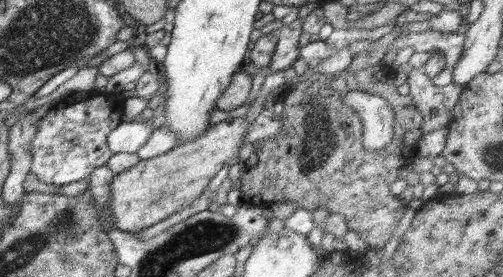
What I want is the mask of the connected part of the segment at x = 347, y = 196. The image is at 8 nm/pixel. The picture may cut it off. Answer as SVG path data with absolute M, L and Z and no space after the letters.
M376 64L374 66L369 66L365 69L358 70L354 73L348 73L347 69L341 72L336 72L334 74L314 74L308 80L304 82L300 82L298 86L290 91L290 93L286 93L286 97L283 100L283 111L280 115L280 127L282 130L278 134L276 134L271 139L266 139L263 141L259 141L254 143L254 149L256 155L258 155L258 163L254 165L252 168L248 168L245 170L244 175L241 177L242 185L240 185L240 192L242 192L242 200L246 204L252 204L255 206L261 206L262 208L269 206L270 204L286 204L286 202L294 202L297 205L297 209L304 208L311 211L318 209L319 206L326 207L329 213L340 213L340 215L344 215L346 217L346 225L348 225L349 229L358 233L360 239L365 241L365 243L370 247L370 250L378 249L383 250L388 243L388 240L393 236L394 231L399 223L400 219L402 219L402 215L407 206L406 203L402 202L398 196L394 196L390 191L390 185L398 179L400 174L400 169L403 167L409 166L413 163L413 159L416 157L415 148L408 147L404 144L404 140L402 143L402 139L394 139L394 141L390 142L390 145L382 150L366 150L362 147L363 143L363 123L362 119L360 119L360 115L352 108L346 106L346 104L341 100L341 97L348 93L348 91L354 90L362 90L367 91L368 93L374 95L381 95L385 97L387 100L389 99L410 99L408 95L401 95L395 84L395 76L397 72L395 71L393 66L387 66Z

